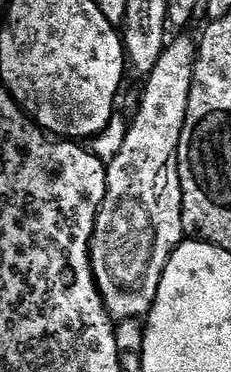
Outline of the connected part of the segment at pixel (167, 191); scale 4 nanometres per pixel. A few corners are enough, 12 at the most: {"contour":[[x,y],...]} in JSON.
{"contour":[[195,40],[165,44],[113,161],[90,259],[143,318],[181,241]]}

